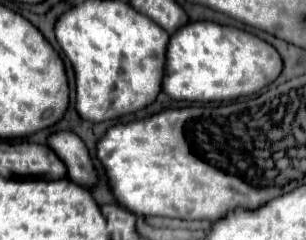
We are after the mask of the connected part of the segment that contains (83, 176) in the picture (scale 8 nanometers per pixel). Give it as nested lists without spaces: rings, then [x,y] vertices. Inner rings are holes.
[[[60,131],[48,139],[48,145],[58,153],[58,157],[66,163],[68,167],[68,177],[82,185],[82,187],[96,187],[98,183],[98,173],[92,163],[92,157],[84,145],[84,141],[70,133],[70,131]]]

